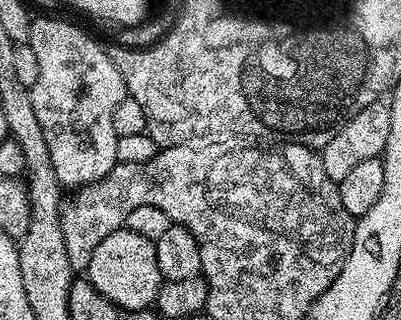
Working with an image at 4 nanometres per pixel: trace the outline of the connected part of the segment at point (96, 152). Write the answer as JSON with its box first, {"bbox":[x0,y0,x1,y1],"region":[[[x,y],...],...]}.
{"bbox":[26,16,126,191],"region":[[[33,16],[26,44],[38,58],[38,83],[34,83],[31,88],[32,102],[38,123],[42,127],[42,135],[46,135],[46,147],[50,147],[50,163],[54,163],[56,178],[69,191],[95,185],[118,163],[114,107],[118,107],[118,103],[122,103],[126,95],[122,75],[103,44],[100,46],[86,30],[79,29],[60,17]]]}

